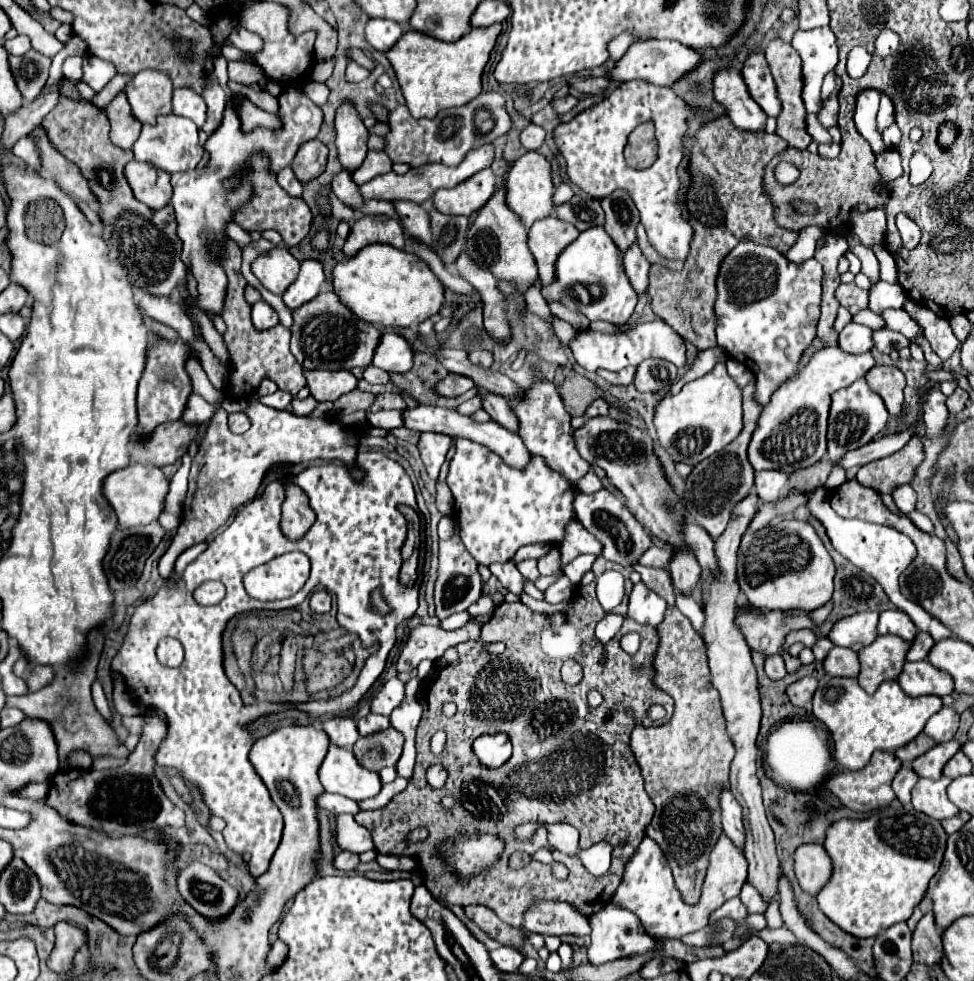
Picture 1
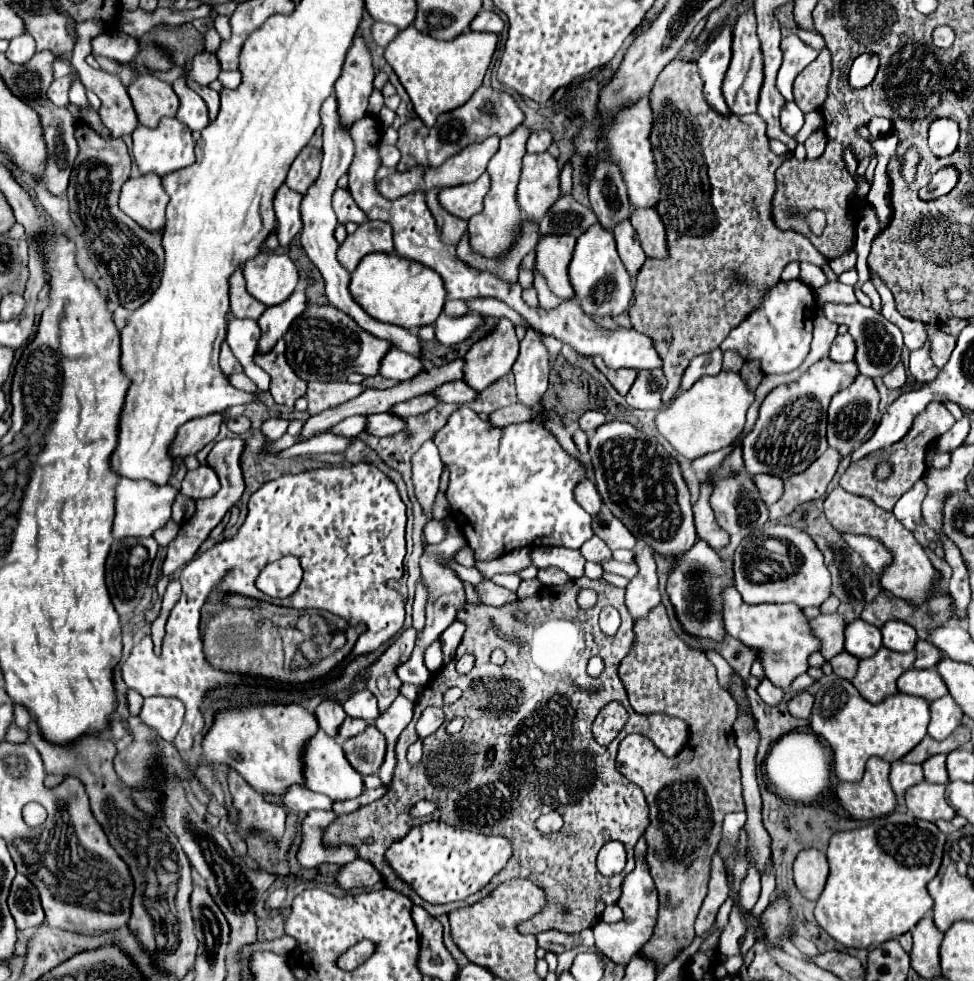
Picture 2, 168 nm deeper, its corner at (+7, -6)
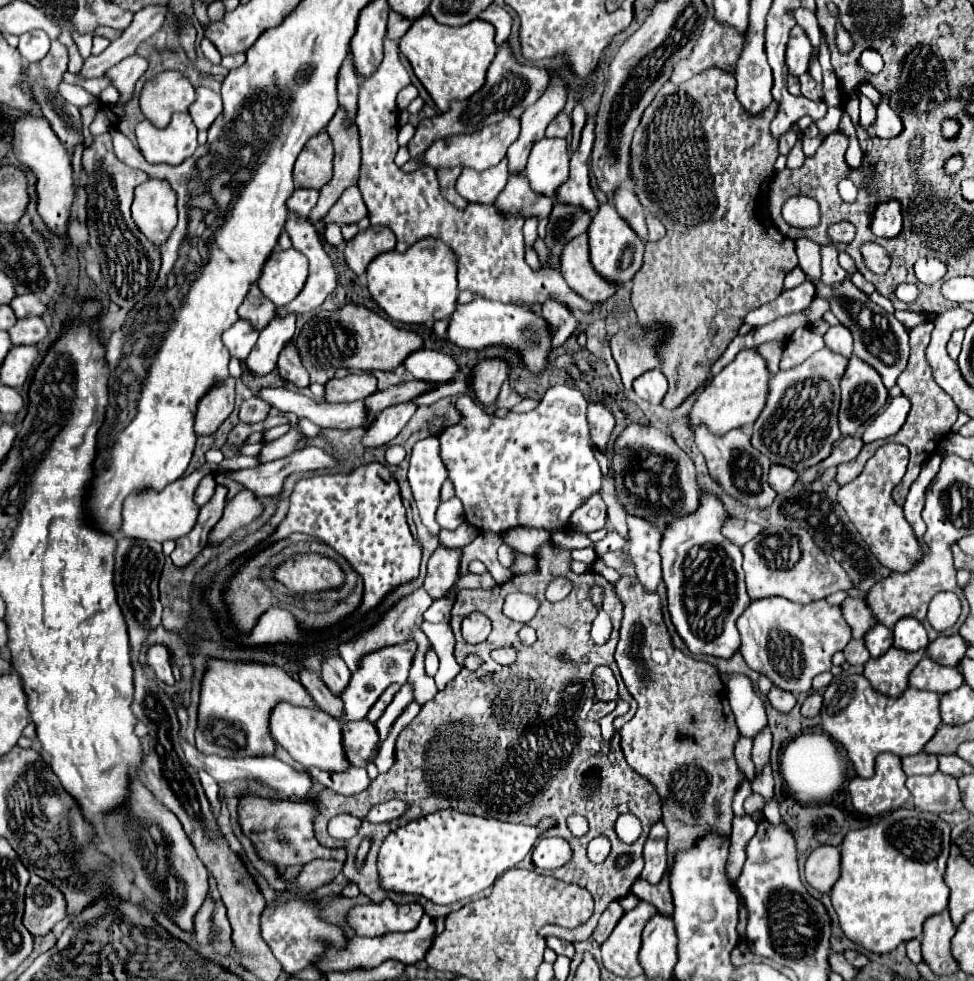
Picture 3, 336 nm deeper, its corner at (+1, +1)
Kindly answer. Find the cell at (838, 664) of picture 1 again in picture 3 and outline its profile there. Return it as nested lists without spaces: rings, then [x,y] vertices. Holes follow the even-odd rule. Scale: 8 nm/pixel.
[[[849,641],[849,645],[843,649],[845,659],[849,665],[863,665],[869,659],[869,651],[863,645],[863,641]]]

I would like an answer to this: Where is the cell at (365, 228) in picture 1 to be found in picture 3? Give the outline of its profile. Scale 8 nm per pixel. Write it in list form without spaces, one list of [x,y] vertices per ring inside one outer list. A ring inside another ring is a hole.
[[[377,225],[369,227],[361,233],[357,233],[351,241],[345,243],[343,255],[349,265],[349,269],[355,275],[363,275],[367,265],[381,253],[395,249],[395,235],[389,227]]]

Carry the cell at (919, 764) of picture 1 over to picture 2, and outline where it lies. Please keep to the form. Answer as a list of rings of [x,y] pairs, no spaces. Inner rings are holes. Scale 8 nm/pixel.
[[[943,754],[931,756],[931,760],[925,760],[923,770],[925,770],[925,780],[927,782],[935,782],[935,784],[947,784],[949,782]]]

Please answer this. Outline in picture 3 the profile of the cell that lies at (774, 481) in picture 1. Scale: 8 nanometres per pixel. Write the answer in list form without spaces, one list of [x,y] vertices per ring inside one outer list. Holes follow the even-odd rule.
[[[771,465],[769,471],[769,485],[777,491],[777,493],[785,493],[795,485],[797,473],[793,469],[787,469],[783,465]]]

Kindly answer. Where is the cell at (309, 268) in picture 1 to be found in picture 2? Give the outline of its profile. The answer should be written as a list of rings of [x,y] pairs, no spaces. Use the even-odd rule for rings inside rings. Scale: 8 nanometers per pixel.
[[[297,290],[291,294],[291,300],[287,300],[287,304],[277,304],[275,308],[267,308],[261,314],[261,318],[257,320],[261,328],[257,354],[267,354],[273,350],[277,340],[283,338],[285,332],[289,330],[291,322],[305,310],[305,302],[307,302],[305,292]]]

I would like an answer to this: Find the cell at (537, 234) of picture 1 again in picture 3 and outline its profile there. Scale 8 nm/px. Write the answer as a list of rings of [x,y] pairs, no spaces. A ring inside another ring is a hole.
[[[587,233],[575,237],[569,241],[569,245],[565,245],[559,261],[559,271],[565,277],[567,285],[591,303],[601,303],[615,293],[613,283],[601,279],[589,263]]]

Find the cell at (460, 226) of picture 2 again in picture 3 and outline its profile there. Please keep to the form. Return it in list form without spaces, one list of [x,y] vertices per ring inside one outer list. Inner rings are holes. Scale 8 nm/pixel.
[[[457,167],[457,169],[439,169],[439,171],[437,171],[437,177],[439,177],[439,185],[441,185],[441,195],[443,195],[453,207],[465,209],[467,201],[455,193],[455,181],[457,181],[459,173],[461,173],[459,167]]]

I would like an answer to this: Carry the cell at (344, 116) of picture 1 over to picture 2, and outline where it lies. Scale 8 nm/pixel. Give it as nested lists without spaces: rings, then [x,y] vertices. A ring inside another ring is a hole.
[[[355,38],[347,52],[343,74],[335,82],[335,94],[339,100],[339,114],[343,126],[351,126],[353,120],[365,114],[369,96],[373,92],[373,56],[363,38]]]

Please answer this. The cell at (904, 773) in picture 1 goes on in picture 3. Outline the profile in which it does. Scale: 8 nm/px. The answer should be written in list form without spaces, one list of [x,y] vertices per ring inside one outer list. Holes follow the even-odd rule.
[[[917,753],[911,757],[901,759],[903,761],[903,771],[905,775],[931,775],[937,771],[937,757],[927,755],[927,753]]]

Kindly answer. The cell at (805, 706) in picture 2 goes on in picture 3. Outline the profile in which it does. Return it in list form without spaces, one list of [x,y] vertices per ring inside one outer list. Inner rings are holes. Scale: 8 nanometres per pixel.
[[[809,693],[807,699],[805,699],[803,705],[801,705],[801,713],[803,713],[805,717],[815,717],[815,715],[819,715],[821,701],[823,701],[823,699],[821,699],[819,693]]]

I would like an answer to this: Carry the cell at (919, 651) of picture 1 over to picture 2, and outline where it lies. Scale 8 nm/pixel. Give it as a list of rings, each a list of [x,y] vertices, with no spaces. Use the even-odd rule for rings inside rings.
[[[919,640],[917,642],[915,652],[917,652],[915,668],[919,668],[919,670],[935,668],[943,660],[943,652],[939,648],[935,648],[931,642],[925,642],[925,640]]]

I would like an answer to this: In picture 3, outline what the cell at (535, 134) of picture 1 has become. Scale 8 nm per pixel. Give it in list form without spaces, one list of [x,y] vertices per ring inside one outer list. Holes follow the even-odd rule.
[[[559,113],[559,115],[549,123],[545,135],[547,135],[547,137],[565,137],[569,131],[571,131],[571,119],[569,119],[569,115]]]

